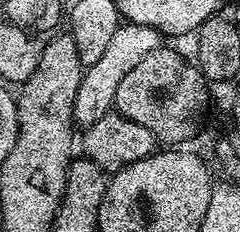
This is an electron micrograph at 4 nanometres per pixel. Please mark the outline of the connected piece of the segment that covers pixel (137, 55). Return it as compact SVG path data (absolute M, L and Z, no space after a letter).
M121 23L120 27L114 30L110 43L106 46L106 51L102 53L102 58L98 58L98 62L87 65L83 69L74 105L75 123L87 126L98 122L98 118L113 111L118 85L121 84L122 78L126 78L126 74L130 74L130 70L134 70L134 66L138 66L138 62L142 62L142 58L146 58L146 54L161 47L162 34L158 30L141 24Z

